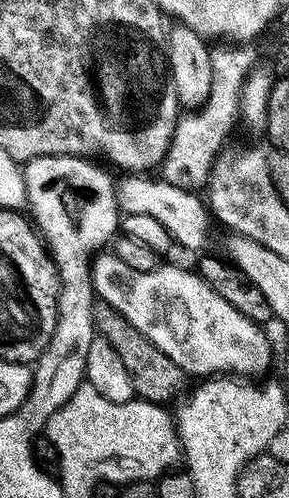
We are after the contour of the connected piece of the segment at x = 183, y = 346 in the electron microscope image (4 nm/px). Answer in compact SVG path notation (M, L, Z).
M99 252L91 264L91 288L102 305L104 302L138 334L169 356L173 364L181 367L184 375L259 376L271 362L271 346L259 331L262 329L251 319L241 316L241 312L237 312L227 300L221 300L221 296L217 296L217 292L213 292L194 269L182 270L179 266L160 264L149 272L133 272L133 268L125 268L113 252Z

